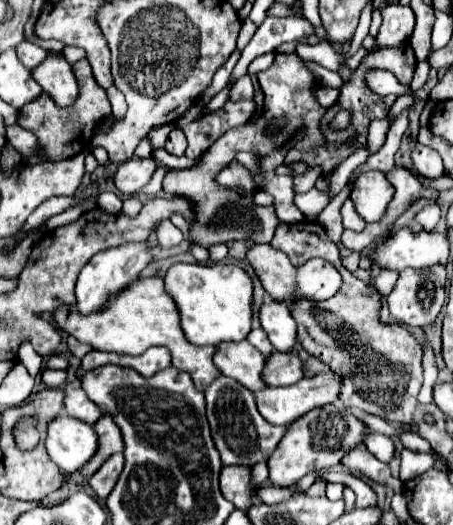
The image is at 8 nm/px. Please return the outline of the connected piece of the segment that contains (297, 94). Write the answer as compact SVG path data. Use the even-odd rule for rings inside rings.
M276 53L274 63L258 73L258 83L264 93L264 109L260 115L260 121L246 123L244 127L234 127L226 131L204 155L202 159L192 165L190 169L172 169L164 177L164 191L170 195L188 195L192 203L196 203L196 223L190 223L190 235L188 241L198 247L212 247L226 241L252 241L252 243L270 243L276 227L282 223L276 217L274 209L260 209L252 201L252 197L246 197L242 193L236 193L230 187L222 187L216 183L216 175L220 169L224 169L230 161L234 161L234 155L238 151L250 151L256 155L268 155L276 149L286 147L292 143L294 135L302 129L304 137L300 141L294 141L294 149L316 149L326 145L326 139L320 131L320 119L326 113L326 109L316 101L314 87L316 79L310 73L310 69L304 65L304 61L296 53Z

